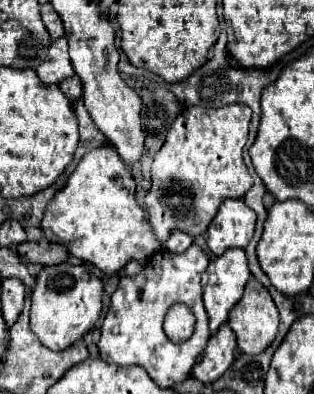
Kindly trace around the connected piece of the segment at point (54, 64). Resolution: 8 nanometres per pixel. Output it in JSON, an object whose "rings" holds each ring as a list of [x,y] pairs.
{"rings":[[[65,37],[51,43],[47,59],[37,67],[37,75],[45,85],[57,85],[63,79],[75,75],[69,55],[67,55],[67,39]]]}

